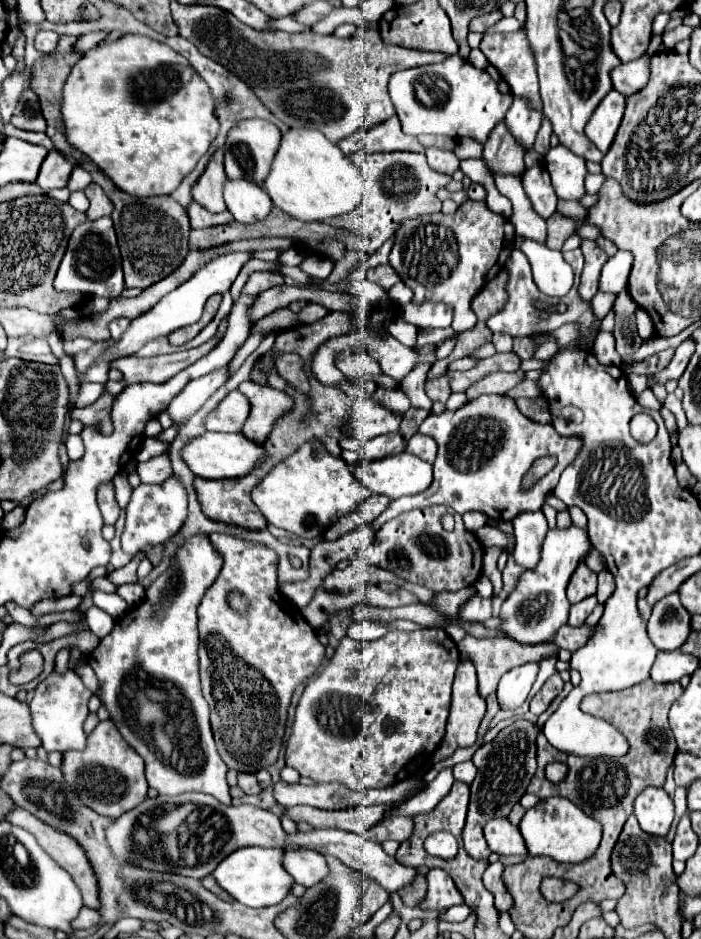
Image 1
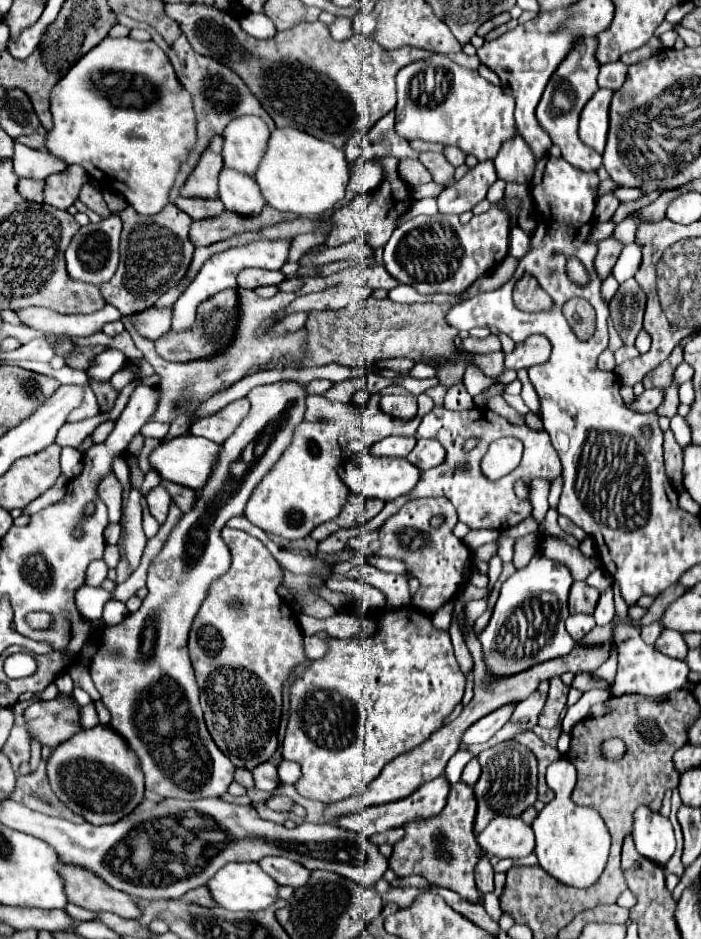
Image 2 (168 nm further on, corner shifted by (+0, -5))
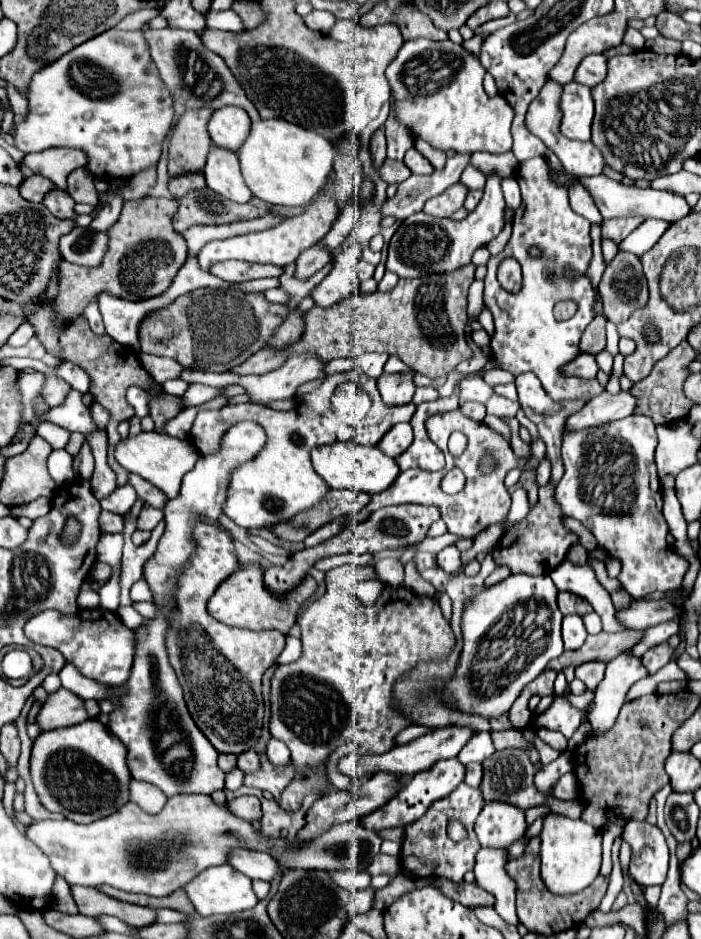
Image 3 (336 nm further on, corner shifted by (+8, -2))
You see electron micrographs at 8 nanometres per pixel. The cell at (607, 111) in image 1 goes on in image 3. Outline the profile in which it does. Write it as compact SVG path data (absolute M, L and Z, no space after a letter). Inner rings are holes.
M579 82L563 86L561 94L561 134L569 140L589 140L593 120L593 98L591 88Z

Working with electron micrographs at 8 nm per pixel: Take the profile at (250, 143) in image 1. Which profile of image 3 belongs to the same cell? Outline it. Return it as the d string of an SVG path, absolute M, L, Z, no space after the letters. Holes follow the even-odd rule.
M223 106L213 112L207 130L213 144L237 152L251 130L251 120L239 106Z

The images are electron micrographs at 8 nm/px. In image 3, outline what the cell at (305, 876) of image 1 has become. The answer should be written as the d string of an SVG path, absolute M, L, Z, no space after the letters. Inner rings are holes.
M247 848L231 850L227 864L231 864L235 870L249 876L251 880L271 880L279 870L277 862L267 852L257 852Z

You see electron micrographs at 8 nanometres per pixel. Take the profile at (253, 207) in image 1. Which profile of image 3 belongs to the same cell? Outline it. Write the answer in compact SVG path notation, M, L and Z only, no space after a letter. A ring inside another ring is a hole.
M213 146L207 164L205 164L205 180L211 190L225 196L233 202L249 202L253 198L251 190L245 186L239 172L239 158L233 150L223 150Z

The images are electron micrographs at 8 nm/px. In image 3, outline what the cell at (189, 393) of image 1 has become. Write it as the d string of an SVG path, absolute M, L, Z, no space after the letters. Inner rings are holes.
M353 242L345 250L341 250L335 260L331 272L323 278L323 282L311 292L317 306L329 308L359 290L359 278L355 276L355 264L363 258L363 246Z

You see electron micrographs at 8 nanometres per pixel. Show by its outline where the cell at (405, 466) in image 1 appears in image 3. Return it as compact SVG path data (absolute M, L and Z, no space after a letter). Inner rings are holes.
M321 386L312 393L305 393L309 396L309 404L301 402L299 396L295 397L294 406L305 404L309 410L313 410L315 414L319 414L325 424L333 426L335 430L336 441L327 446L317 446L311 450L311 462L315 472L325 478L325 484L329 488L351 488L351 490L361 490L367 494L377 494L383 492L391 486L391 482L395 482L397 474L399 474L399 466L395 464L393 458L387 458L375 444L375 410L371 404L371 410L365 412L365 416L337 416L331 398L333 392L325 392L321 390ZM367 414L367 416L366 416ZM365 417L365 427L363 427L362 419ZM337 421L337 422L336 422Z

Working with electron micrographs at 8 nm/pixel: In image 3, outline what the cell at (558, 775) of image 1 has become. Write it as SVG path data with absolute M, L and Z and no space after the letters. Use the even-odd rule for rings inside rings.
M547 814L541 830L541 878L549 892L565 896L585 890L601 868L601 832L583 820Z

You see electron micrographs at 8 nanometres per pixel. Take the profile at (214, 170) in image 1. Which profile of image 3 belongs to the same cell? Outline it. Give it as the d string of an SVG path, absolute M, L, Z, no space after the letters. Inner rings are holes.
M199 108L187 110L175 124L169 140L169 174L179 176L185 172L203 170L205 158L213 146L207 134L207 122L213 110Z

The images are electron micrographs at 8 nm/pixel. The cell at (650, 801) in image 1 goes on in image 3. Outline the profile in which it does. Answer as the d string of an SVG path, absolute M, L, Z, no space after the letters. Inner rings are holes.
M631 820L623 830L623 840L631 844L633 856L629 864L629 876L641 888L661 886L667 876L669 850L661 830L647 822Z

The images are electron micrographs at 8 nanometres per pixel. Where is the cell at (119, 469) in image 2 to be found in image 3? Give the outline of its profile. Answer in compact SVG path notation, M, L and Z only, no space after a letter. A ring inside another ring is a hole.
M69 390L65 402L57 408L51 408L43 418L39 418L37 422L33 422L33 426L41 424L41 422L55 422L57 426L69 430L69 432L91 432L91 426L95 426L91 414L87 412L87 408L81 402L81 392L79 390Z

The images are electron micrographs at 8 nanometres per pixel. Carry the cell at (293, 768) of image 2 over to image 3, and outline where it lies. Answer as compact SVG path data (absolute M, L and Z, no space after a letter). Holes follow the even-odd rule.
M271 738L271 740L267 742L267 756L269 756L269 760L271 760L275 766L283 766L283 764L287 764L287 762L291 760L289 748L287 748L283 742L275 740L275 738Z

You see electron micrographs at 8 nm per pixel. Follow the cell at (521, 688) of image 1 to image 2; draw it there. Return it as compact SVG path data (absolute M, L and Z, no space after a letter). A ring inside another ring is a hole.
M503 705L503 707L495 709L495 711L489 713L487 717L479 719L477 723L473 723L473 725L465 731L461 743L483 743L483 741L487 741L489 737L493 737L493 735L511 719L513 711L515 711L513 705Z

